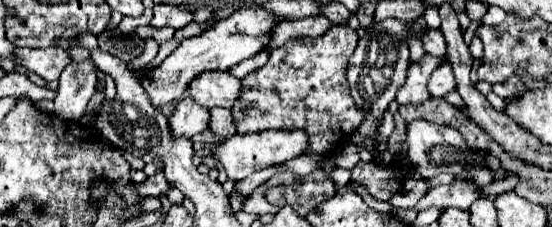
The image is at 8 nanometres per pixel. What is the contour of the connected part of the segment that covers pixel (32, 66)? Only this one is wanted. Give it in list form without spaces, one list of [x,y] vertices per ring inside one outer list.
[[[46,47],[46,49],[18,49],[22,51],[22,65],[30,71],[34,71],[38,77],[44,81],[52,83],[58,81],[60,73],[68,63],[72,63],[70,53],[56,49],[56,47]]]

